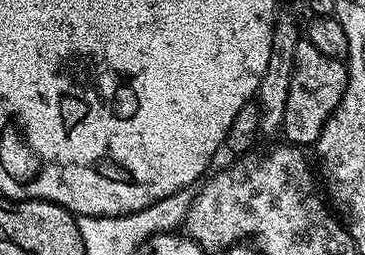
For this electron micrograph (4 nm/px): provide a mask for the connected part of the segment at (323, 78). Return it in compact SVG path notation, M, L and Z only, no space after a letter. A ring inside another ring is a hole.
M301 39L293 67L293 83L289 83L289 103L285 103L282 136L296 147L308 147L323 136L325 123L335 114L347 86L347 66L329 55L321 55L313 43Z

